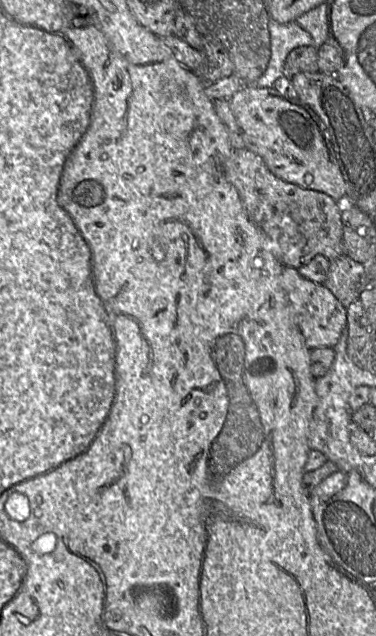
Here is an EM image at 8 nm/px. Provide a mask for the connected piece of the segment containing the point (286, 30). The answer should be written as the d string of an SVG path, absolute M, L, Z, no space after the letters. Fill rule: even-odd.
M270 19L268 29L271 57L265 72L256 82L260 87L273 87L274 82L283 76L284 63L291 50L314 45L311 35L296 22L280 23Z

